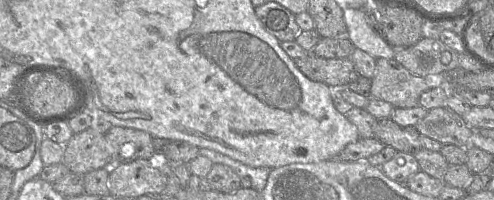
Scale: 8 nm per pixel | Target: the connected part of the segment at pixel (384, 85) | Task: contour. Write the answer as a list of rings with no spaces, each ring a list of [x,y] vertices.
[[[376,58],[375,74],[371,78],[370,98],[392,104],[395,108],[411,108],[419,105],[419,98],[428,88],[424,77],[415,75],[394,58]]]

